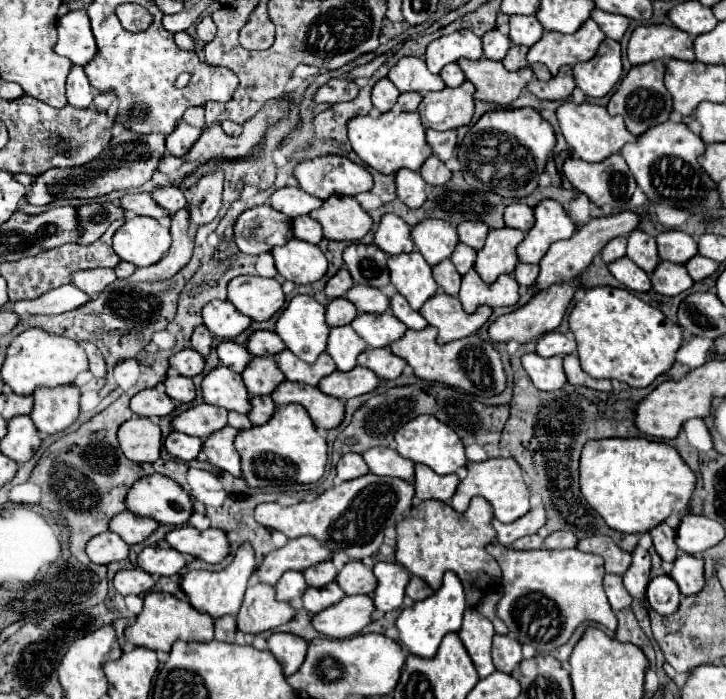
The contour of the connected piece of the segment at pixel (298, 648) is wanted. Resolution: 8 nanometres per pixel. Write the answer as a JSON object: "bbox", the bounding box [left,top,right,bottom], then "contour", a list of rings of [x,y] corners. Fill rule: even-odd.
{"bbox":[268,632,308,676],"contour":[[[274,632],[268,638],[268,650],[276,656],[276,660],[280,662],[284,676],[294,674],[304,658],[306,658],[306,650],[308,650],[308,642],[296,634],[282,634],[282,632]]]}

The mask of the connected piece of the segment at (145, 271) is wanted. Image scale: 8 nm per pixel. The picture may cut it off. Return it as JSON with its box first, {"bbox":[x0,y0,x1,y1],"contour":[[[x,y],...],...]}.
{"bbox":[128,210,194,282],"contour":[[[180,210],[172,216],[172,246],[168,250],[168,254],[148,266],[148,268],[136,268],[136,272],[128,278],[128,282],[158,282],[158,280],[168,280],[170,276],[174,276],[178,270],[182,270],[192,256],[192,248],[194,248],[194,240],[190,234],[190,226],[188,226],[188,210]]]}

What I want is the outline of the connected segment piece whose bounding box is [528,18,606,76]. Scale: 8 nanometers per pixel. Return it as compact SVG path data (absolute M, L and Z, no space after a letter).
M590 18L574 34L546 32L542 40L530 48L528 62L546 64L552 76L556 76L562 66L576 66L576 62L592 60L604 38L606 34Z

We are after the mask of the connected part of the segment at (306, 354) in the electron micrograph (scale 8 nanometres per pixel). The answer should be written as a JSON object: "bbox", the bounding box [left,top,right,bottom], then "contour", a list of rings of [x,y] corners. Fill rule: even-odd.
{"bbox":[276,296,330,362],"contour":[[[294,296],[276,324],[286,348],[304,362],[314,362],[326,350],[330,326],[324,312],[326,308],[312,296]]]}

